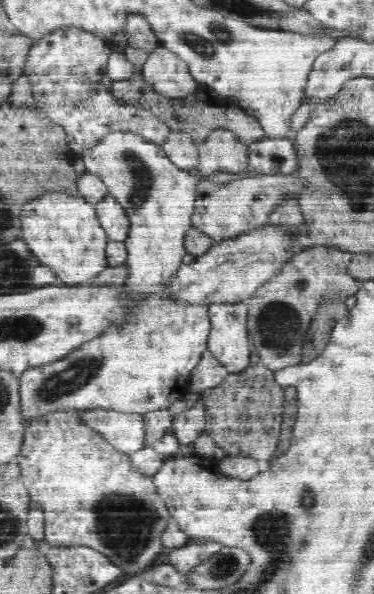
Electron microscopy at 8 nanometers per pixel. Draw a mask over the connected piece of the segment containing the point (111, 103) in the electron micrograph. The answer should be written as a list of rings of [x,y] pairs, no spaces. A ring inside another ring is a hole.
[[[78,28],[51,32],[45,39],[33,42],[30,49],[25,74],[32,85],[33,95],[41,112],[65,128],[67,144],[73,155],[80,156],[84,149],[91,148],[99,137],[110,132],[131,131],[162,146],[172,133],[171,128],[152,110],[120,102],[100,83],[111,51],[106,42]]]

